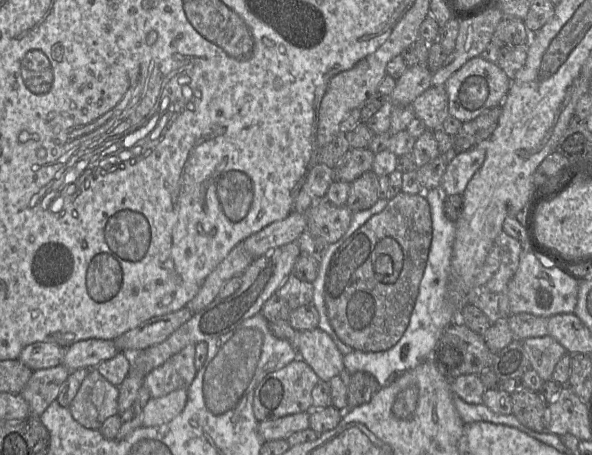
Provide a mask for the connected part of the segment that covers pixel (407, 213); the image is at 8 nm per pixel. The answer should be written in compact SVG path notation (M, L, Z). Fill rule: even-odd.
M400 192L388 200L382 212L373 215L333 254L325 277L324 302L329 323L336 336L345 345L365 352L380 352L393 347L406 331L410 316L419 294L432 240L431 210L424 192L408 194ZM383 238L393 238L402 248L403 267L398 279L392 284L379 281L374 272L374 249Z

